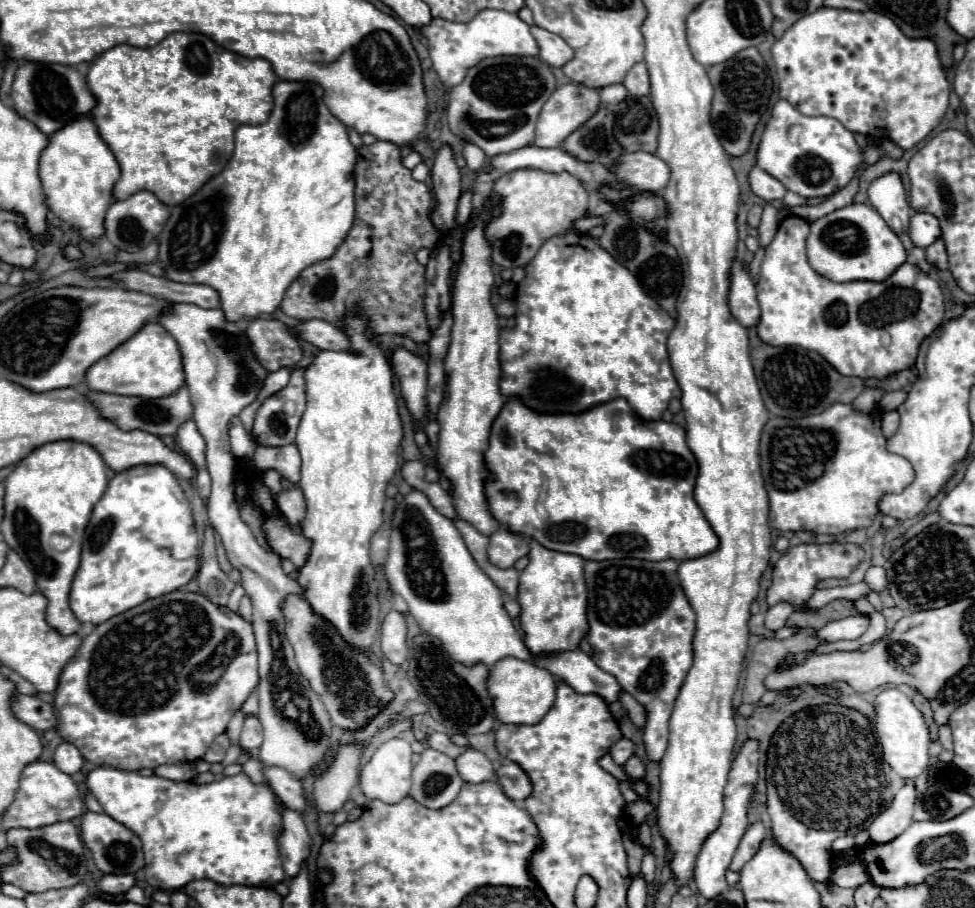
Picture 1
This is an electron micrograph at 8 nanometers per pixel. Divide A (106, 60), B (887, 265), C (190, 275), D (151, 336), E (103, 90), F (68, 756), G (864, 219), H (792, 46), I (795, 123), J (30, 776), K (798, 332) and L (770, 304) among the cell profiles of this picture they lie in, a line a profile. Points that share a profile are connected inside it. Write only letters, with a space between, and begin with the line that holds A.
A E
B G
C
D
F
H
I
J
K L

